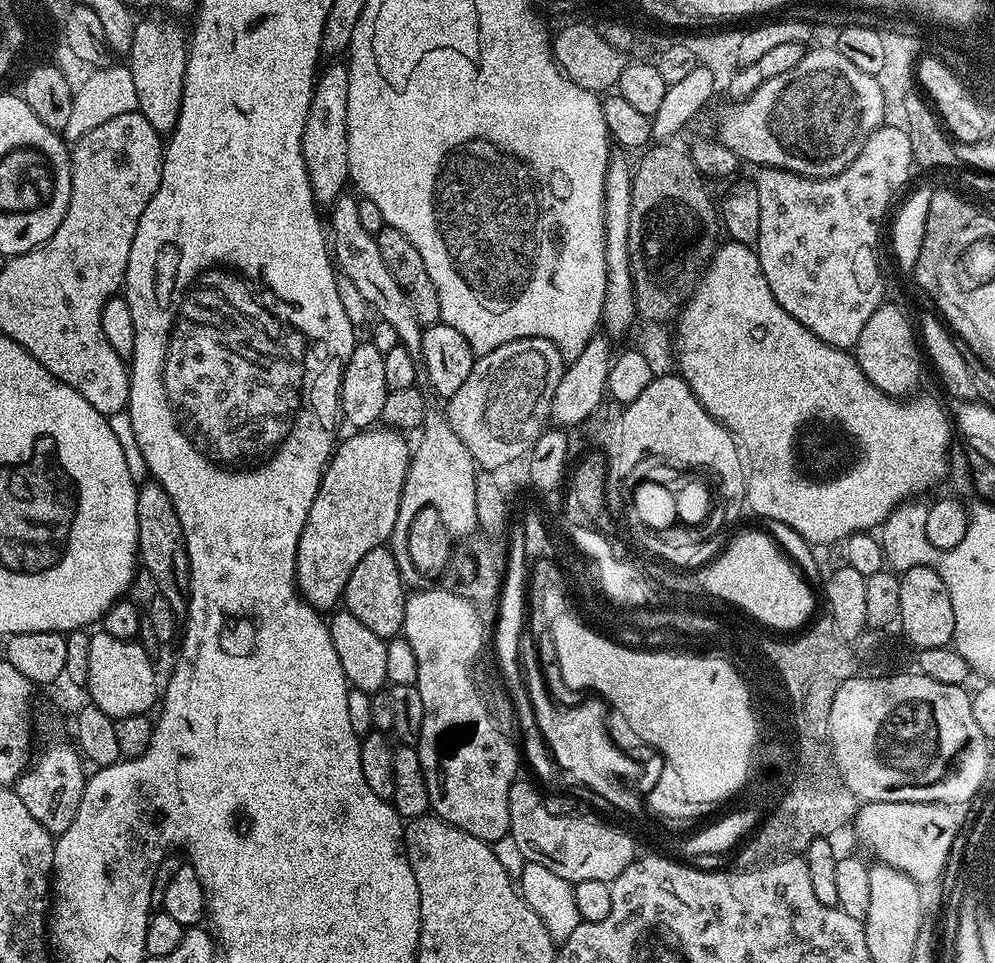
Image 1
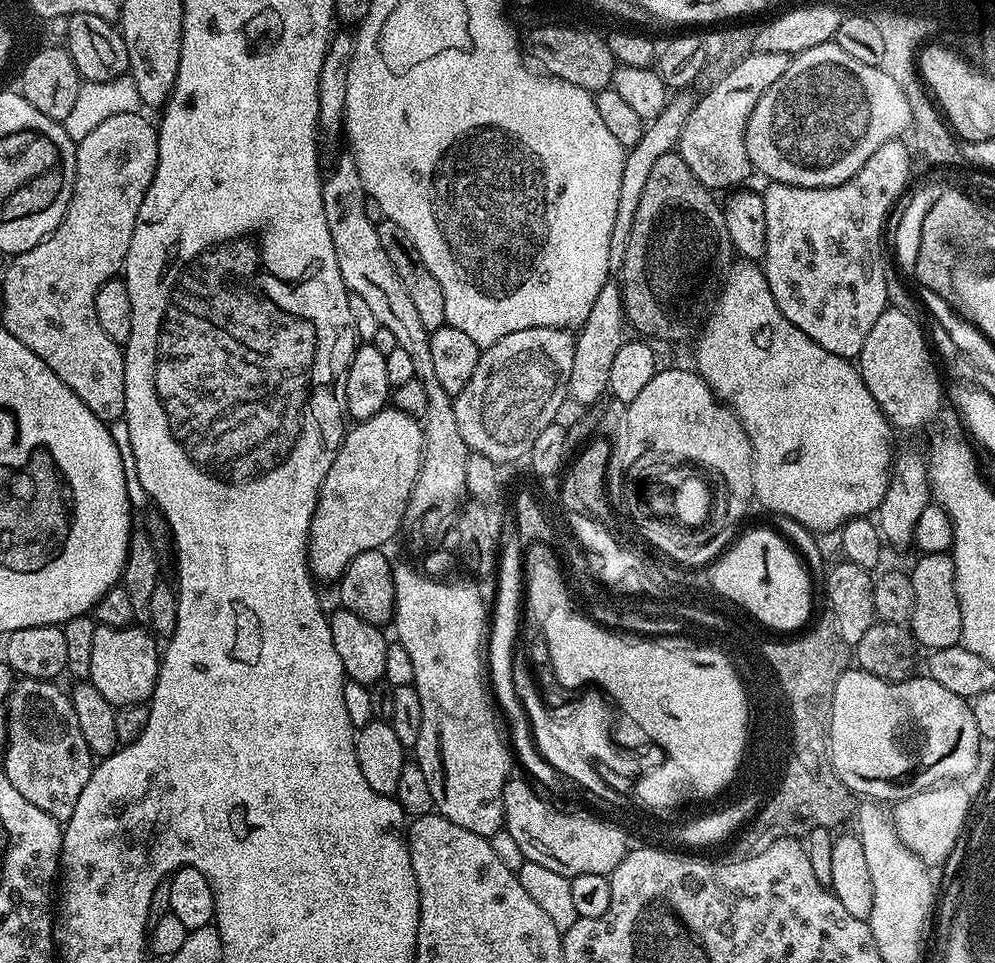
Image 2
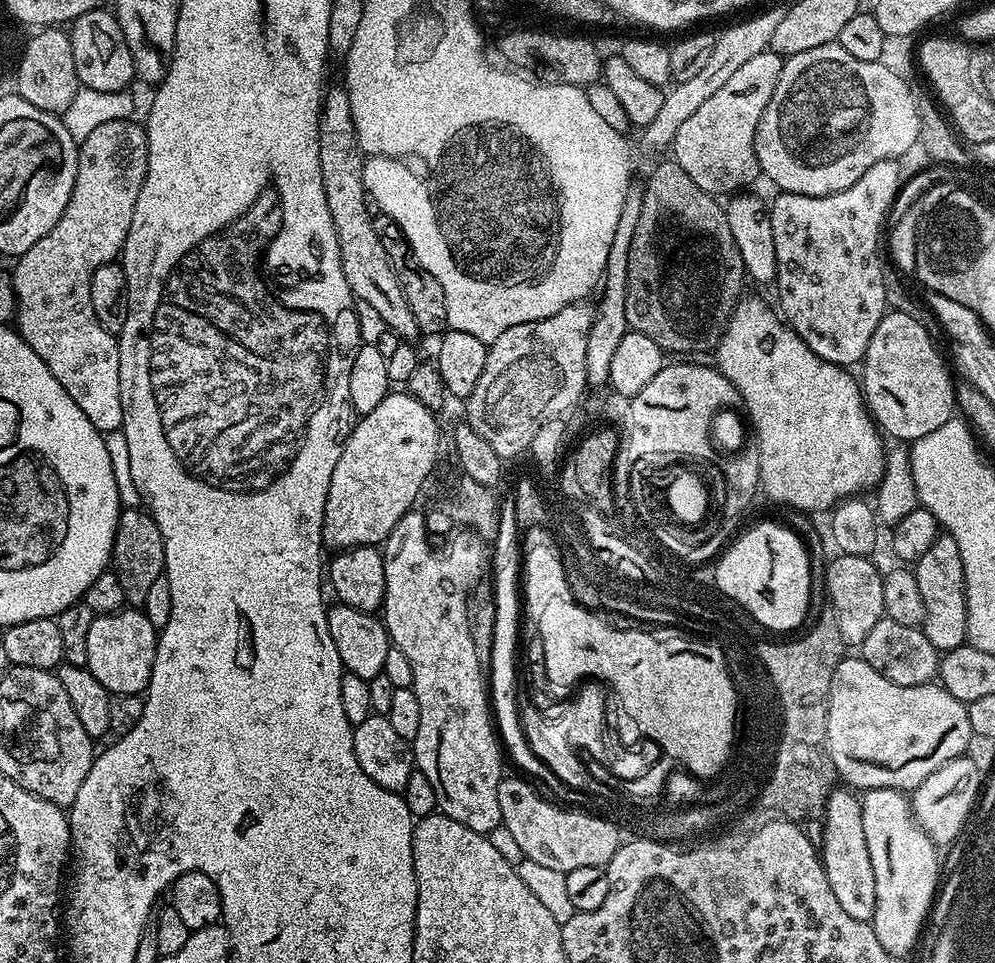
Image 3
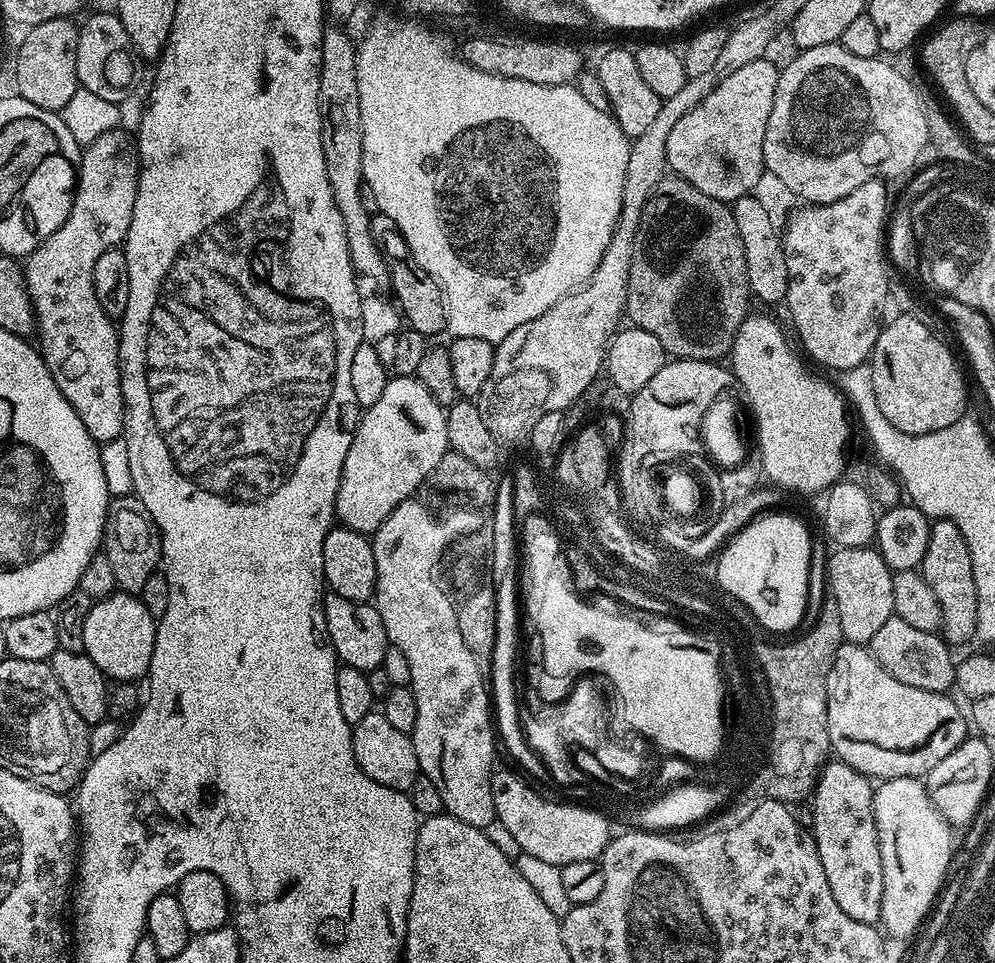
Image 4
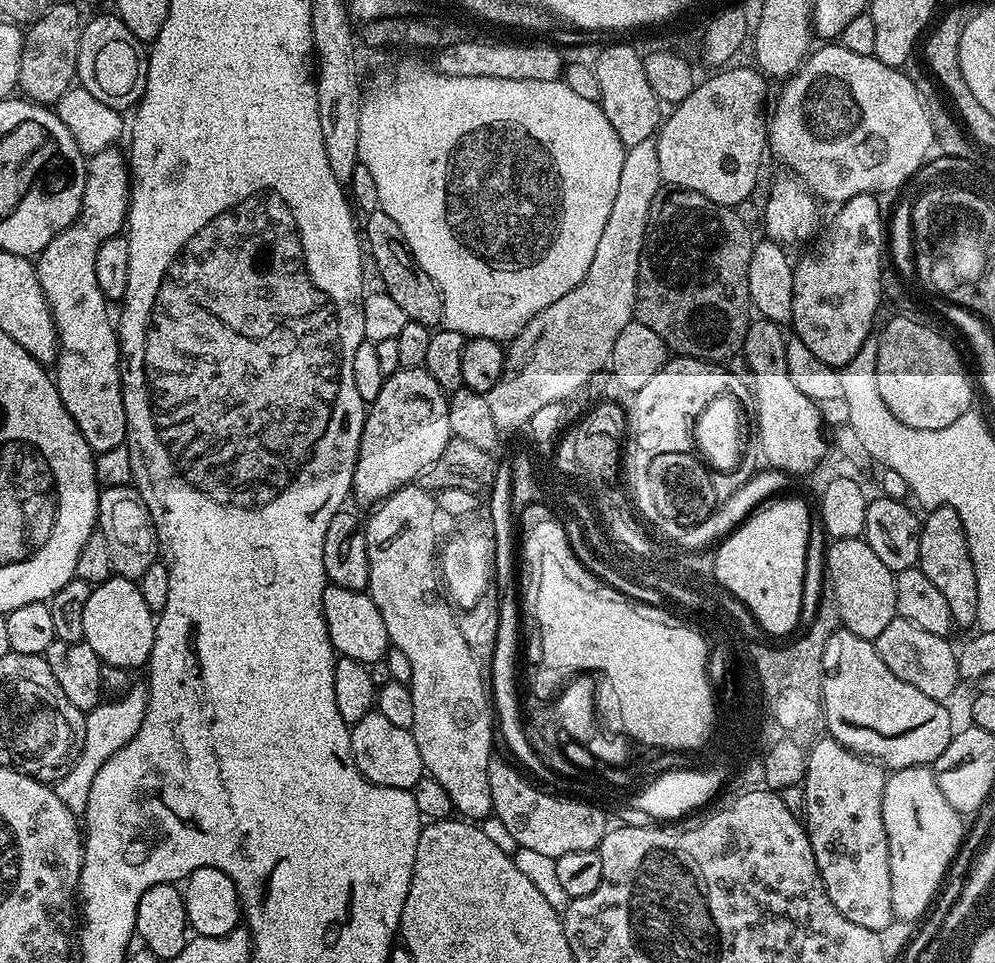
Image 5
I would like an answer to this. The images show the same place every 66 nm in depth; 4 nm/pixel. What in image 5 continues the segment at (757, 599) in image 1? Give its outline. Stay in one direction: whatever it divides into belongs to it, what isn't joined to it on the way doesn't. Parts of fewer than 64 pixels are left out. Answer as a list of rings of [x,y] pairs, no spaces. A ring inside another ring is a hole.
[[[776,498],[771,502],[763,505],[759,510],[752,513],[747,520],[744,521],[740,527],[735,528],[733,532],[729,532],[723,540],[719,541],[718,547],[715,549],[716,562],[716,577],[724,580],[724,584],[729,584],[733,592],[737,592],[738,596],[742,598],[742,603],[748,600],[748,605],[756,611],[756,616],[764,619],[764,624],[774,626],[779,631],[785,631],[788,627],[796,621],[796,611],[800,609],[803,598],[803,578],[804,567],[807,562],[808,542],[814,523],[814,516],[808,513],[808,504],[804,500],[784,500],[785,498]]]

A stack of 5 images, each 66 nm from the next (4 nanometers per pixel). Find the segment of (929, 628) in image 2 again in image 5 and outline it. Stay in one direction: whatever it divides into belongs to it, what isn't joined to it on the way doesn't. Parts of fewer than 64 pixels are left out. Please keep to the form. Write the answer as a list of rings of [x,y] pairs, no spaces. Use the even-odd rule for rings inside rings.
[[[950,506],[931,509],[923,517],[920,525],[920,562],[918,567],[938,591],[946,604],[950,606],[953,625],[964,628],[973,627],[978,618],[978,578],[974,574],[974,562],[970,558],[966,530],[958,510]],[[928,516],[928,517],[927,517]]]

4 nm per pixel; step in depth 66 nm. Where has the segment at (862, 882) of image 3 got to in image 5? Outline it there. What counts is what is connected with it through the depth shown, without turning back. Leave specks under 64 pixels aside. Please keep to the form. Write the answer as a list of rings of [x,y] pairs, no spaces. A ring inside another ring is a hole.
[[[820,738],[807,749],[807,764],[805,766],[804,779],[802,781],[805,790],[805,814],[802,819],[804,829],[808,831],[810,846],[814,850],[814,862],[818,862],[818,874],[822,874],[822,882],[826,886],[826,894],[830,894],[830,902],[855,922],[858,926],[866,926],[866,930],[887,933],[886,930],[894,924],[892,914],[892,899],[890,898],[890,846],[886,842],[886,826],[882,822],[882,794],[884,793],[884,781],[886,772],[877,761],[869,760],[866,756],[859,756],[846,746],[842,746],[831,738]]]

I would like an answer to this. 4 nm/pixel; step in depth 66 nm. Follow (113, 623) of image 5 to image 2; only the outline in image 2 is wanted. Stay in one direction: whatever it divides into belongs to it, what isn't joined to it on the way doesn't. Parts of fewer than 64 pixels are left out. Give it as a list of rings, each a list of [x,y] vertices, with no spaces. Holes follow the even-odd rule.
[[[97,627],[90,658],[88,680],[114,706],[144,704],[152,699],[152,691],[160,669],[161,649],[157,637],[147,627]]]

